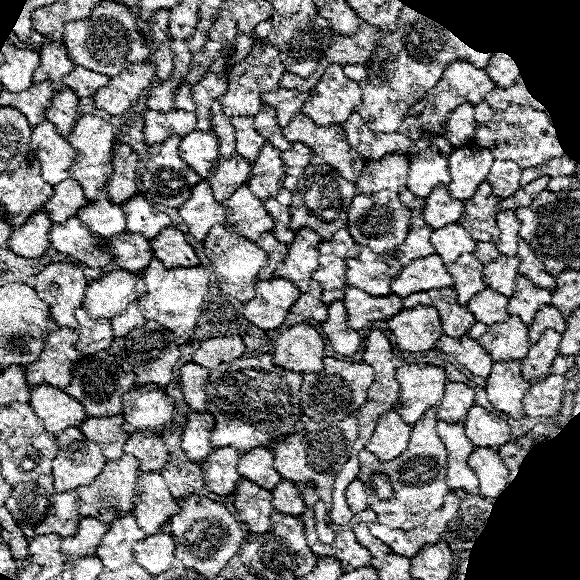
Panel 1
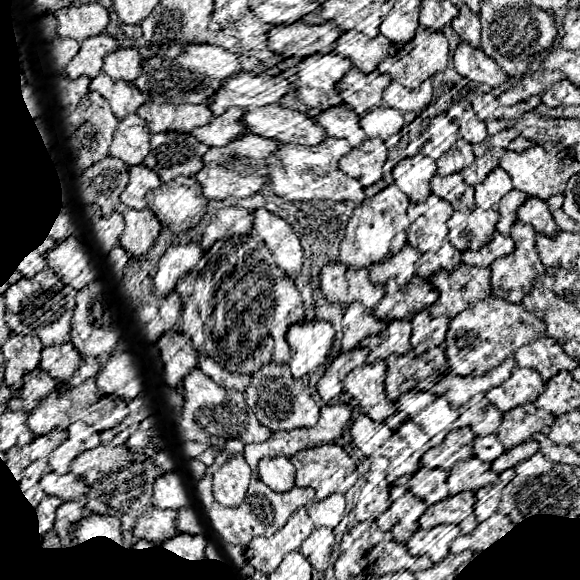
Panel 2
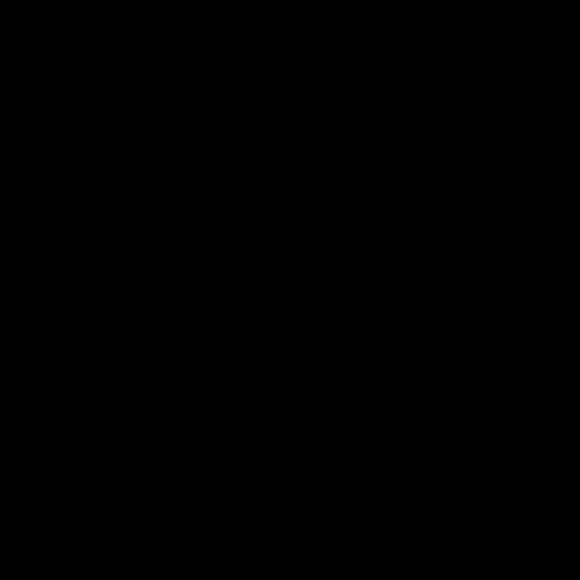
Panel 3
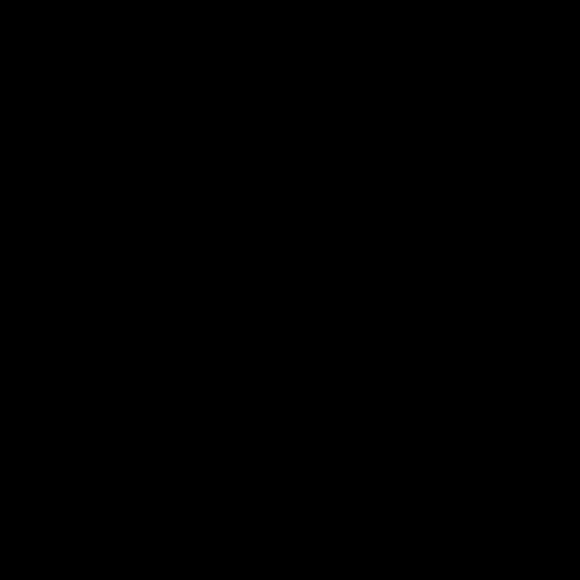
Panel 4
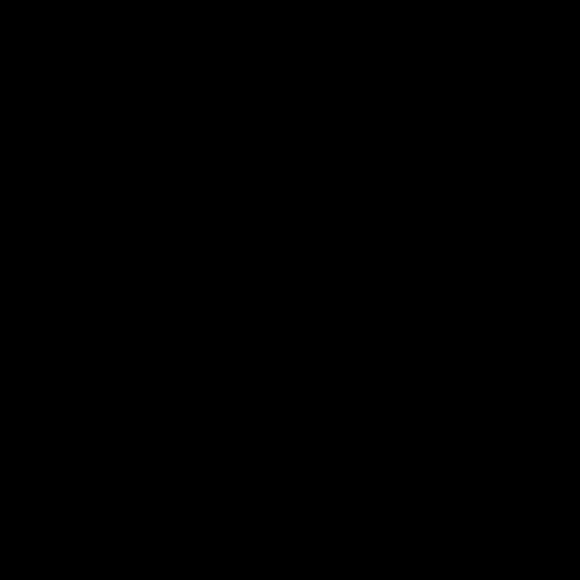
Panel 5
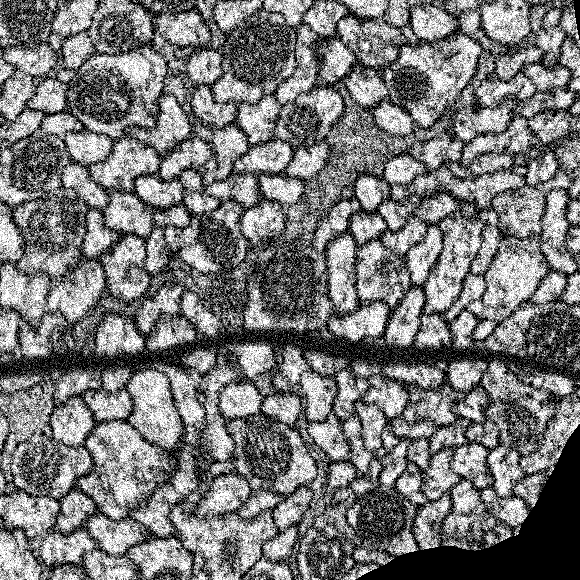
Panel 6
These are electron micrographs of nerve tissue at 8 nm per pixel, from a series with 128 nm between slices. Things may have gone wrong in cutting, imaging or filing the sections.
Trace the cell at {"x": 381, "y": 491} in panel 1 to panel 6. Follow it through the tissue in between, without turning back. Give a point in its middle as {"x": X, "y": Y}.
{"x": 229, "y": 547}

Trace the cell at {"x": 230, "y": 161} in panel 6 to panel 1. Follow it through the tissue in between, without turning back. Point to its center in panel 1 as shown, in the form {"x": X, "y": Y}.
{"x": 72, "y": 238}

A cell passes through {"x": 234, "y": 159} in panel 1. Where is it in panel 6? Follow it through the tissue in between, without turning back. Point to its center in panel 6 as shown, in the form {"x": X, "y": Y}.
{"x": 377, "y": 275}

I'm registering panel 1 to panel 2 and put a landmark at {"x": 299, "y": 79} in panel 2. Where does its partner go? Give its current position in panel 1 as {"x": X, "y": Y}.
{"x": 74, "y": 259}

